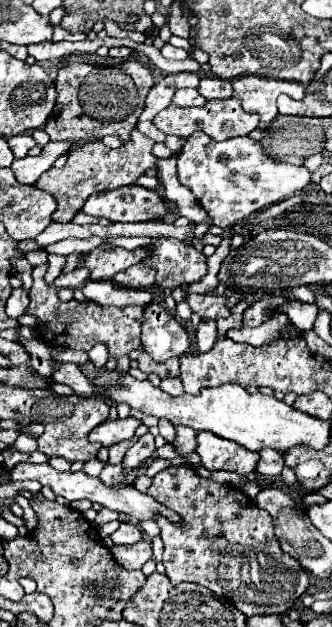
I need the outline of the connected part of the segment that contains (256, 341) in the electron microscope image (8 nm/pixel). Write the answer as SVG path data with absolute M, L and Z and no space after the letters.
M278 313L270 321L266 321L260 327L254 327L254 329L250 329L250 327L230 329L228 337L232 341L238 341L238 343L248 343L248 345L260 347L260 345L266 345L270 341L282 339L282 329L286 329L286 325L294 325L294 323L290 321L290 317L286 313Z

